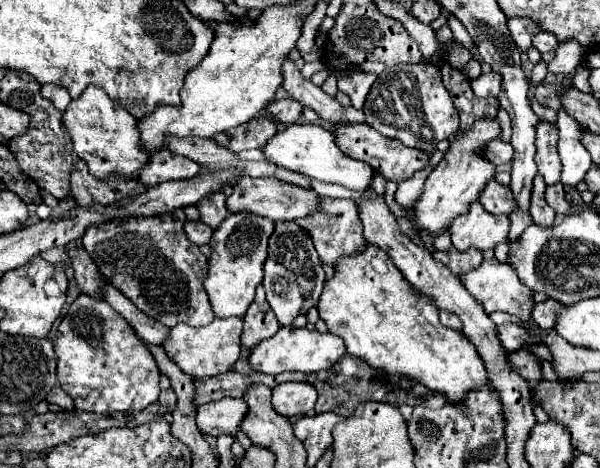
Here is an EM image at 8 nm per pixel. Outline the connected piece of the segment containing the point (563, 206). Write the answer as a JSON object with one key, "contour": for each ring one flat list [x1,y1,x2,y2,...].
{"contour":[[561,183,549,185,547,191,545,191,545,199,547,199,547,203,555,209,555,213,569,215,571,209,573,209,573,203,565,199,565,191,563,191,563,185,561,185]]}

